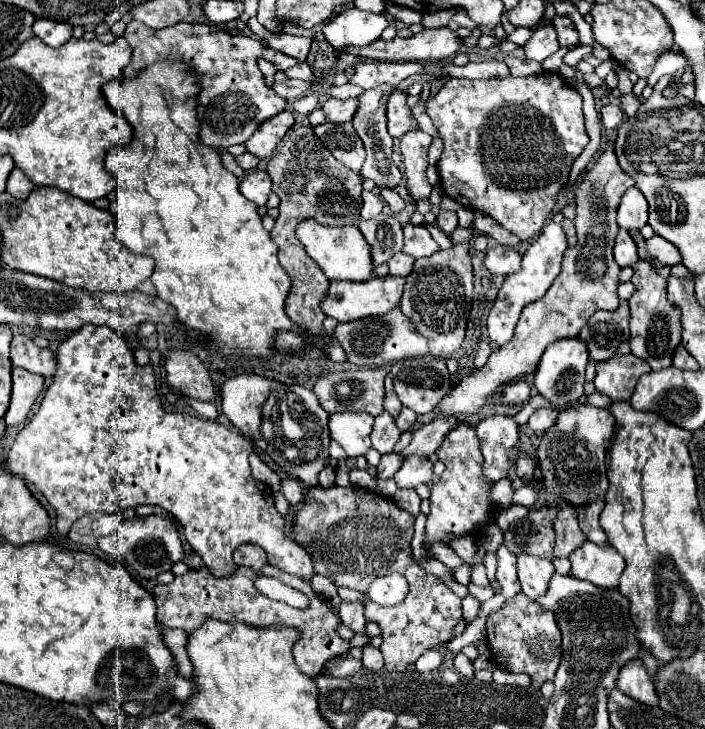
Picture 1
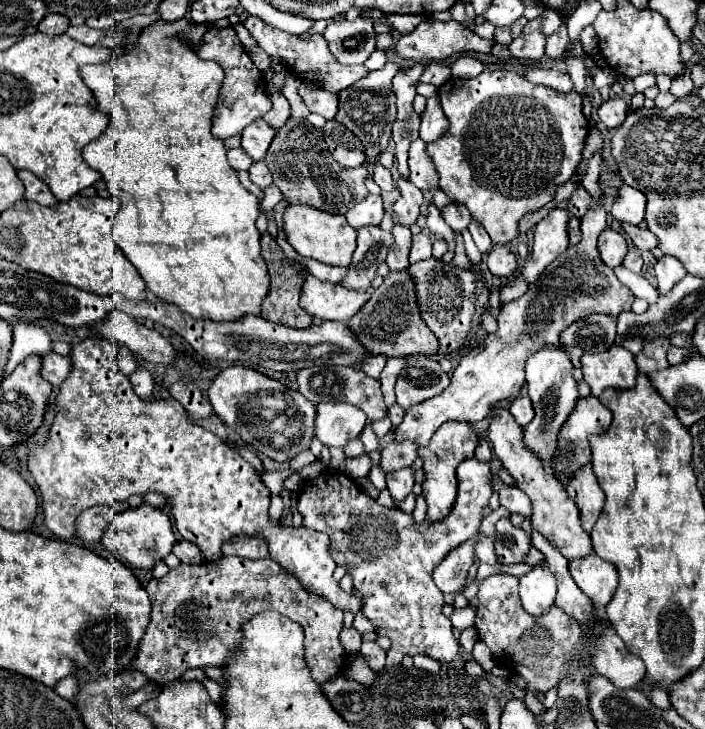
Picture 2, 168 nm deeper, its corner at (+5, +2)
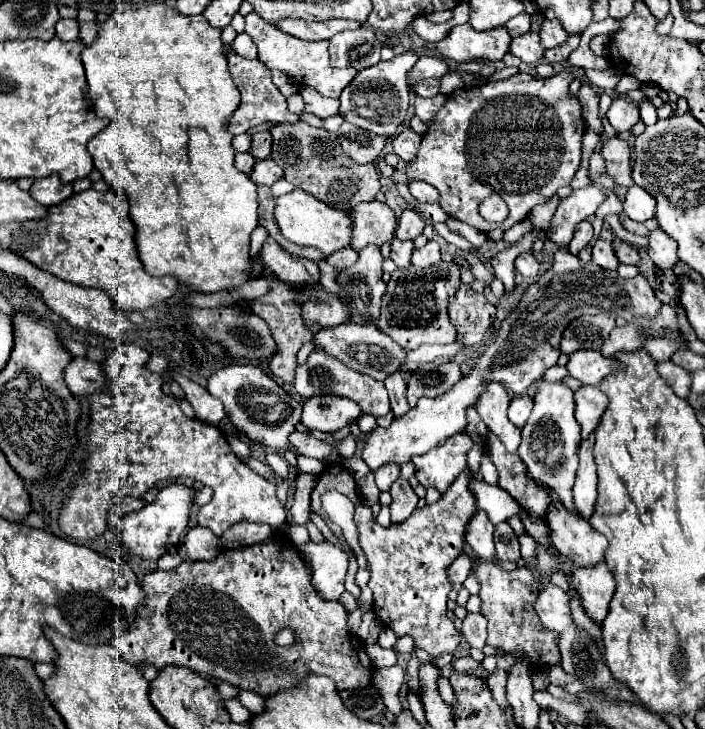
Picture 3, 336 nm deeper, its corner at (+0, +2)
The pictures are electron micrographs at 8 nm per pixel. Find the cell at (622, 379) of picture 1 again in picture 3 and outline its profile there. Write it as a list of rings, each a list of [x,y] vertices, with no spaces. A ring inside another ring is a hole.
[[[577,351],[569,355],[569,363],[565,367],[569,375],[579,379],[583,385],[599,385],[603,377],[621,365],[611,357],[603,357],[599,351]]]

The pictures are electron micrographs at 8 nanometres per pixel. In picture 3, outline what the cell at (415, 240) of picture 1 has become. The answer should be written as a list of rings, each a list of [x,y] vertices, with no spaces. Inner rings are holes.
[[[429,241],[425,247],[415,249],[413,259],[411,259],[411,263],[417,267],[433,267],[439,261],[441,261],[441,253],[439,253],[439,245],[435,241]]]

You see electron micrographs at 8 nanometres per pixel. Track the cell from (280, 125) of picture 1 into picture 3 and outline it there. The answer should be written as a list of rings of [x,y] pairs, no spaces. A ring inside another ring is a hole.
[[[265,131],[265,133],[255,133],[255,135],[253,135],[251,155],[253,155],[255,159],[267,159],[267,157],[271,155],[271,135],[269,135],[269,131]]]

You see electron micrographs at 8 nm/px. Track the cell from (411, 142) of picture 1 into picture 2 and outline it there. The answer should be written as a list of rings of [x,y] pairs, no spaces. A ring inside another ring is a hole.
[[[402,177],[398,181],[398,189],[400,189],[400,199],[394,203],[394,217],[402,225],[412,225],[416,223],[420,215],[420,205],[424,203],[422,191],[408,177]]]

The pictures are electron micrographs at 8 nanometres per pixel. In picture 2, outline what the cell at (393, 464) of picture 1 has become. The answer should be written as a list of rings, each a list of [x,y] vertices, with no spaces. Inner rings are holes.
[[[374,465],[368,473],[368,479],[374,483],[376,489],[384,489],[386,487],[386,473],[380,469],[380,465]]]

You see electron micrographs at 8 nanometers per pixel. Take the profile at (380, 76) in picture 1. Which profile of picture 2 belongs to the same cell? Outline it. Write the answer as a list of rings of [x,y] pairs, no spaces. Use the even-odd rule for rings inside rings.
[[[248,17],[244,21],[244,27],[252,33],[252,37],[258,41],[258,45],[268,53],[268,55],[276,55],[280,59],[284,59],[288,63],[288,67],[292,67],[292,73],[298,75],[302,81],[308,81],[308,83],[314,83],[326,91],[332,91],[332,93],[340,93],[342,89],[348,89],[350,85],[354,85],[356,81],[360,81],[360,77],[366,77],[368,75],[368,69],[364,65],[356,65],[356,67],[348,67],[348,65],[340,65],[328,45],[326,45],[326,39],[322,35],[312,35],[308,37],[306,41],[290,35],[290,33],[284,33],[272,25],[268,25],[266,21],[260,21],[258,17]]]

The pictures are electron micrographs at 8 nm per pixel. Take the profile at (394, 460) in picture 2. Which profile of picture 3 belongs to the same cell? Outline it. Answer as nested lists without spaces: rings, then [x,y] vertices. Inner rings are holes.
[[[383,465],[381,469],[377,469],[377,473],[375,473],[375,483],[377,483],[377,487],[379,487],[379,491],[389,491],[391,489],[391,485],[393,485],[393,481],[399,477],[399,467],[397,465]]]

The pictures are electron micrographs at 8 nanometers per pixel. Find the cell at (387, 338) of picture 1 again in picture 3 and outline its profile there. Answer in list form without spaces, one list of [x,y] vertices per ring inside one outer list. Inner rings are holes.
[[[441,261],[429,269],[415,265],[407,269],[395,269],[387,283],[377,327],[391,335],[405,351],[417,349],[425,343],[453,343],[457,331],[449,321],[449,301],[453,299],[457,285],[461,285],[461,271],[455,263]]]

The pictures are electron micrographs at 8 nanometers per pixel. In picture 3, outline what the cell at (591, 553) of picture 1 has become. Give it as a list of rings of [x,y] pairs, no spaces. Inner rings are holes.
[[[597,563],[593,567],[577,567],[573,571],[571,583],[589,619],[601,625],[601,621],[607,617],[609,601],[615,593],[613,573],[609,573],[605,563]]]

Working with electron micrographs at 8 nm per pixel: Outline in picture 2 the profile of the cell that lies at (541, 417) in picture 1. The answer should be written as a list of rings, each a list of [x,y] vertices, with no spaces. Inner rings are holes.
[[[522,395],[522,397],[518,397],[518,399],[514,399],[512,401],[512,405],[510,405],[510,413],[514,415],[514,419],[516,419],[516,423],[518,425],[528,425],[528,421],[532,421],[532,417],[534,417],[534,409],[532,409],[532,401],[526,397],[526,395]]]

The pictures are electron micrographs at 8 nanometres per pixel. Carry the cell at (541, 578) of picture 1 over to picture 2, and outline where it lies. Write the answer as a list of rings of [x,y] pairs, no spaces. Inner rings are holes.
[[[532,567],[526,575],[520,577],[520,597],[524,609],[532,615],[542,615],[548,607],[554,605],[556,597],[556,579],[544,567]]]

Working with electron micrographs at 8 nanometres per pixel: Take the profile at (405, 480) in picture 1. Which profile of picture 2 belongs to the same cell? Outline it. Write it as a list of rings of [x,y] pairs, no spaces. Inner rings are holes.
[[[408,467],[408,469],[398,469],[396,473],[388,473],[386,483],[388,483],[388,491],[390,491],[390,495],[396,503],[412,491],[412,487],[414,487],[414,469]]]

